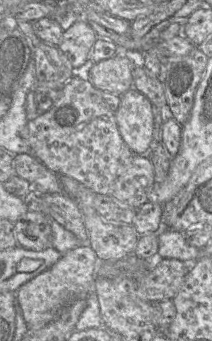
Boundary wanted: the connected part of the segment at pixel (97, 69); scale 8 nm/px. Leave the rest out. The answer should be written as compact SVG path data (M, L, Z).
M119 51L109 59L92 64L89 81L98 90L122 96L133 88L135 60L131 54Z

